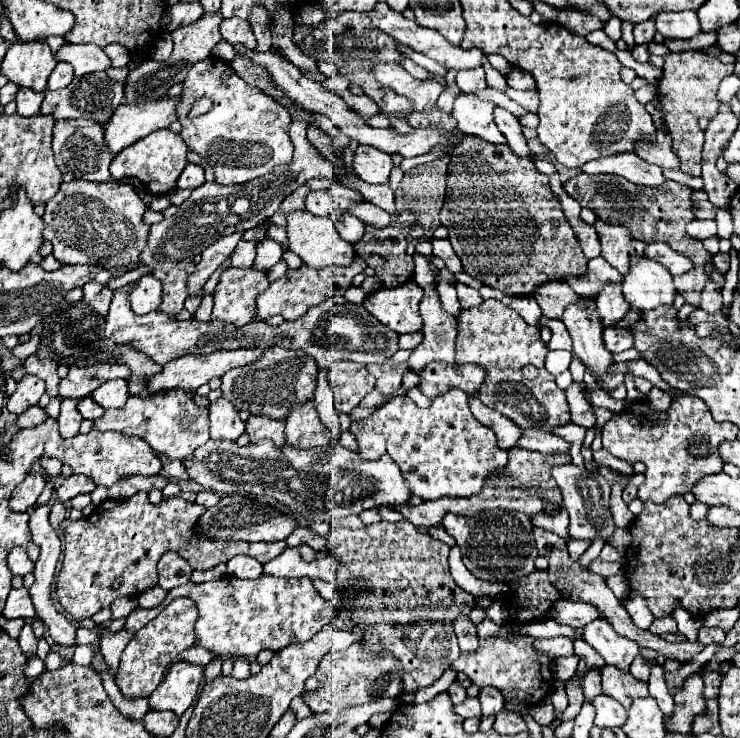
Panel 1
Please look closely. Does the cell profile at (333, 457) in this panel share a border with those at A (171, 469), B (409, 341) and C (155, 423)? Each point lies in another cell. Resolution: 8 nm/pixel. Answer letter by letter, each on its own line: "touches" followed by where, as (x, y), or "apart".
A: touches (185, 470)
B: apart
C: touches (194, 450)

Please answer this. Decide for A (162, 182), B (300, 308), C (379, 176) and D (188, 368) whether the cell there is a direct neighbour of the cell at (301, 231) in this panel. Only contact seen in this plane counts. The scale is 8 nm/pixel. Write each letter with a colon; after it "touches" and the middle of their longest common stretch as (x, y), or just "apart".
A: apart
B: touches (324, 266)
C: apart
D: apart

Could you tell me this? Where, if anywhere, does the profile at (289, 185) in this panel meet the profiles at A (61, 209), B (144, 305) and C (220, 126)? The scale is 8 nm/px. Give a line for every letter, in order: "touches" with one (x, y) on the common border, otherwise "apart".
A: touches (144, 246)
B: touches (161, 288)
C: touches (270, 170)

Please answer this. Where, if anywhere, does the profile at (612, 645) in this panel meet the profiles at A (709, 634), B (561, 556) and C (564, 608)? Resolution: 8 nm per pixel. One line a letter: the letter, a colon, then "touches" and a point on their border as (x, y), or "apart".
A: apart
B: touches (619, 633)
C: touches (592, 621)

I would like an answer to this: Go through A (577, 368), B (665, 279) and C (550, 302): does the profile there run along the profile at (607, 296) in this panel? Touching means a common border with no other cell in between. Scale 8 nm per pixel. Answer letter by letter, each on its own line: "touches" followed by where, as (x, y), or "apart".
A: apart
B: touches (624, 297)
C: apart

